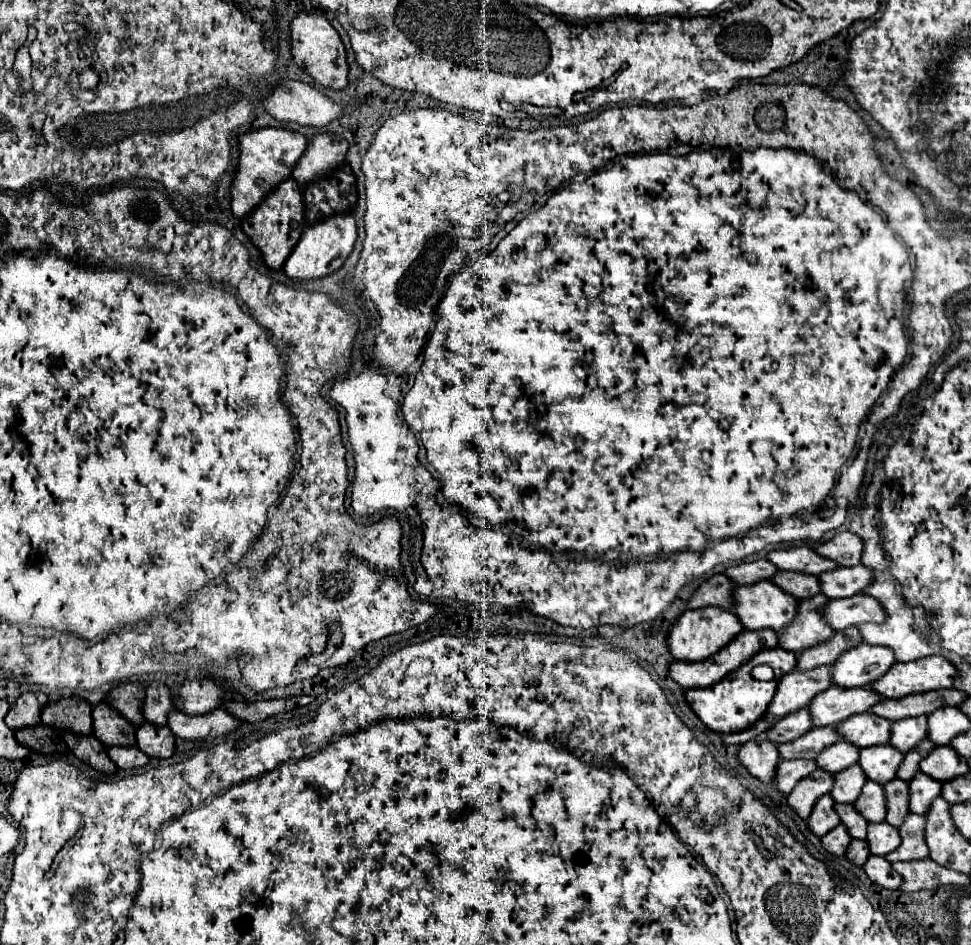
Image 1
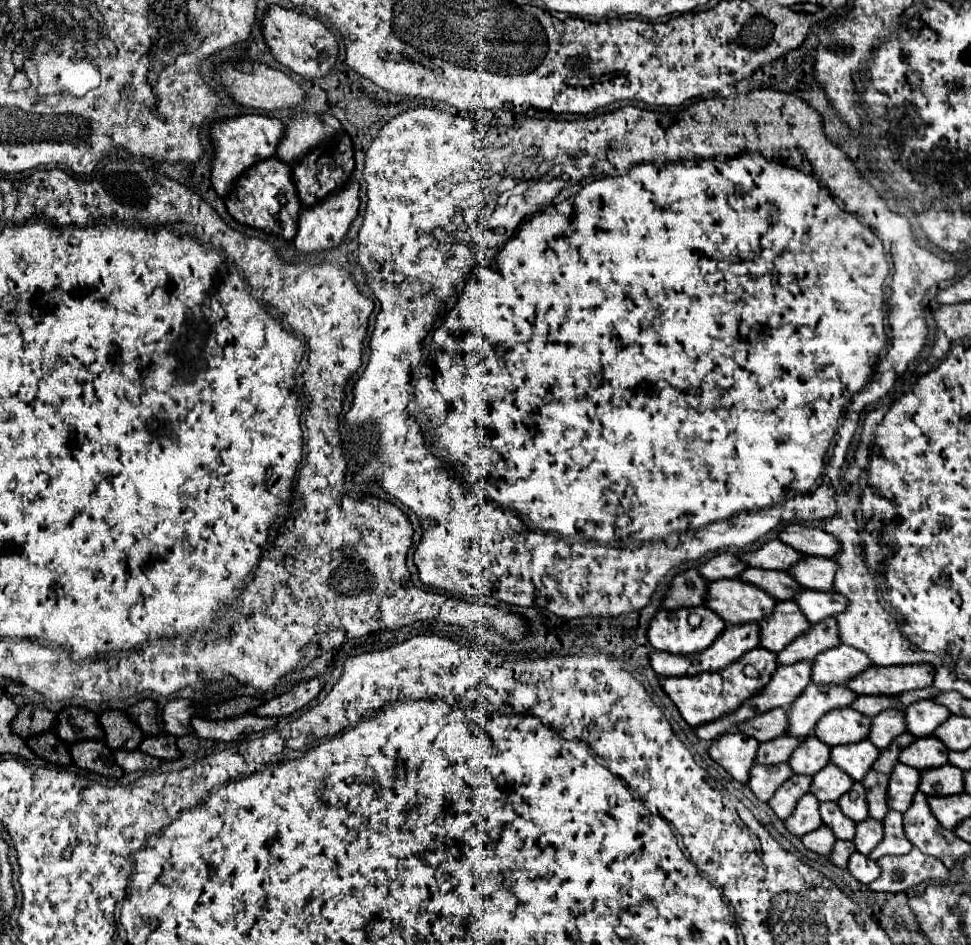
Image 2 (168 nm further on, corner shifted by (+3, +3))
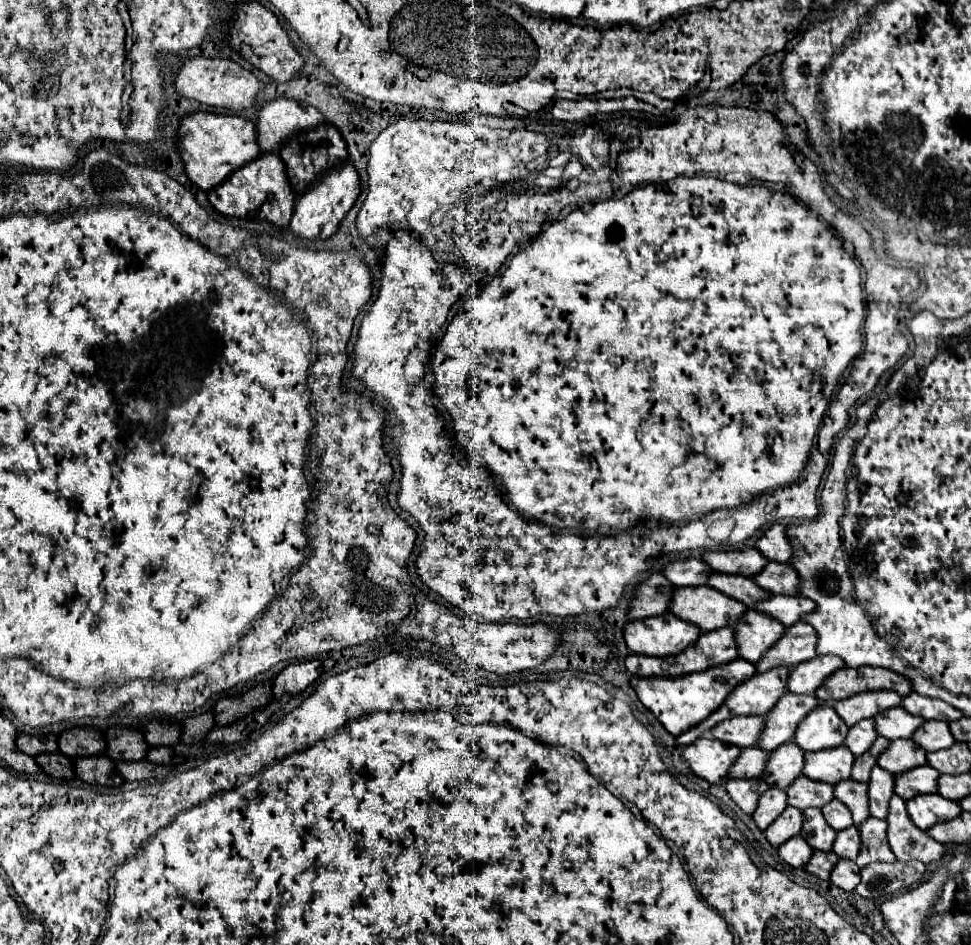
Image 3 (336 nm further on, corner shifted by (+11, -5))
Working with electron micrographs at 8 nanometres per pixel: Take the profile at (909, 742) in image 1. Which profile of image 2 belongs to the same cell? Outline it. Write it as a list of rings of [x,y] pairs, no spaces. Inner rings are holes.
[[[901,709],[881,711],[881,715],[875,715],[871,723],[873,729],[869,731],[869,741],[877,749],[887,749],[897,735],[905,733],[905,713]]]

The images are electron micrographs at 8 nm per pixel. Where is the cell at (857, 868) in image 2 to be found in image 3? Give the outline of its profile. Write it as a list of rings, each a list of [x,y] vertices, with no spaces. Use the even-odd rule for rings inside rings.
[[[841,859],[831,875],[831,881],[843,891],[853,891],[859,885],[859,879],[861,879],[859,867],[855,861],[849,861],[849,859]]]

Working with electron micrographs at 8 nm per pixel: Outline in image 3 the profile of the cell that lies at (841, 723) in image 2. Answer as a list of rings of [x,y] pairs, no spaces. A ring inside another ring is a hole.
[[[827,703],[817,707],[817,711],[809,713],[795,733],[795,743],[803,751],[821,751],[831,747],[841,747],[845,737],[849,733],[849,727],[841,717],[835,713],[835,709]]]

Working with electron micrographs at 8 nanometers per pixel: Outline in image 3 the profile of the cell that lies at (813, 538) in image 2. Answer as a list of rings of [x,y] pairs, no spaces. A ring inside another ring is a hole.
[[[771,525],[755,545],[767,559],[777,563],[789,563],[795,557],[795,545],[785,531],[785,525]]]

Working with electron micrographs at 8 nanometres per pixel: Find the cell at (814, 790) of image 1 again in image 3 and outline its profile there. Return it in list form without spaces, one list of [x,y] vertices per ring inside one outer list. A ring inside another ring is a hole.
[[[771,787],[759,799],[759,807],[753,813],[753,819],[759,829],[767,829],[787,807],[787,793]]]

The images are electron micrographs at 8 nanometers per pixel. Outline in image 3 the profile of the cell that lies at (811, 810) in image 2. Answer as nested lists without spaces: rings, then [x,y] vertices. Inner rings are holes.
[[[787,807],[779,819],[775,819],[767,829],[765,829],[765,837],[769,839],[771,845],[779,847],[783,845],[787,839],[795,837],[801,831],[803,825],[803,813],[795,807]]]

